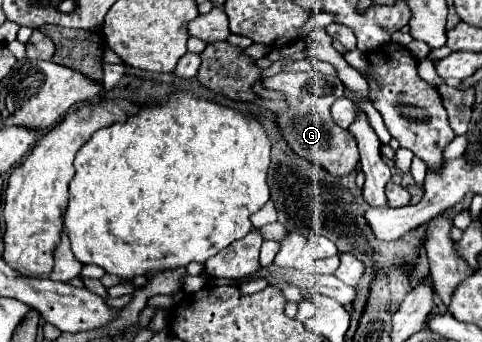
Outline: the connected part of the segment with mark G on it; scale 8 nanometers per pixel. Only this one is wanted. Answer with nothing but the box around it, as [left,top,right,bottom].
[264,71,358,177]

